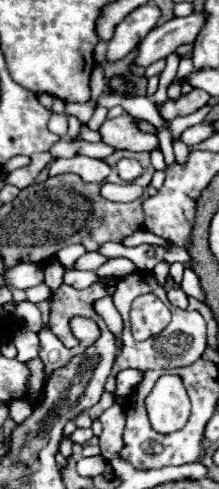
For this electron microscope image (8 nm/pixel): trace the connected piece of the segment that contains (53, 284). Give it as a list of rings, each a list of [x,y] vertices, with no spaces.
[[[55,263],[48,264],[44,270],[44,282],[51,289],[49,302],[53,301],[53,292],[55,292],[63,283],[64,268]]]

